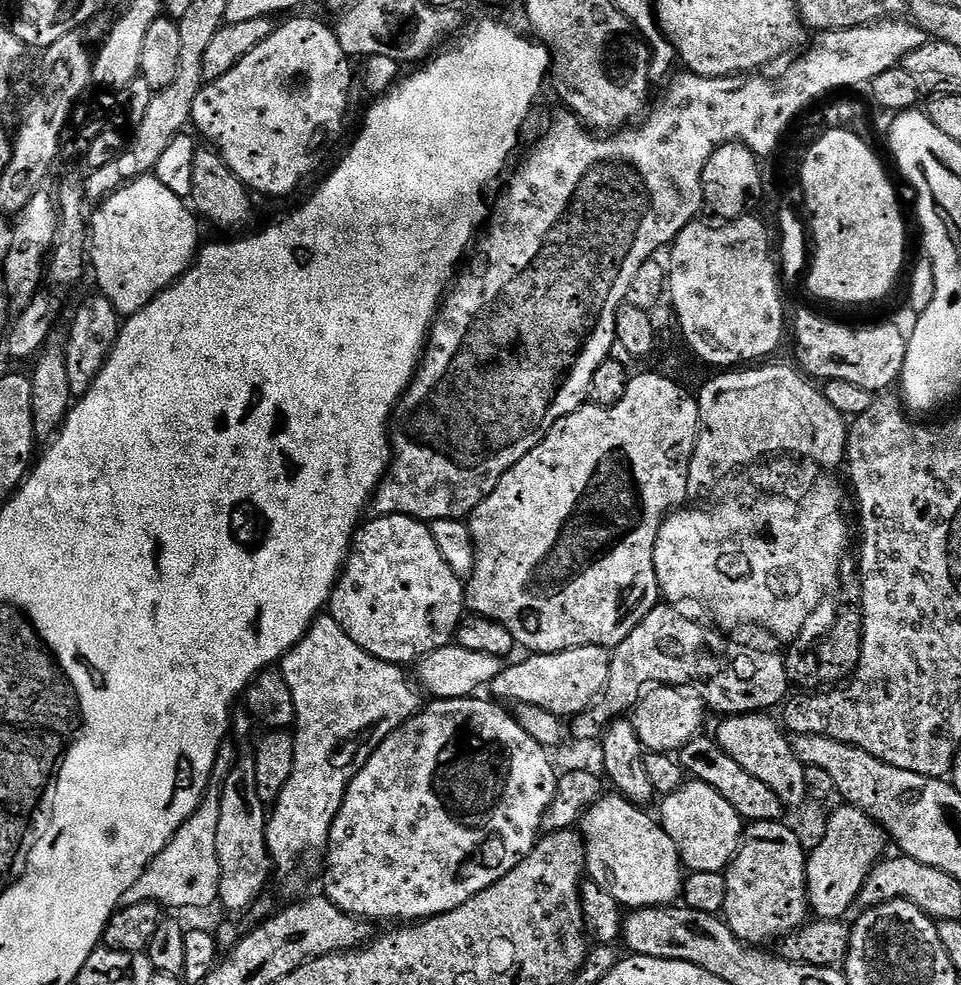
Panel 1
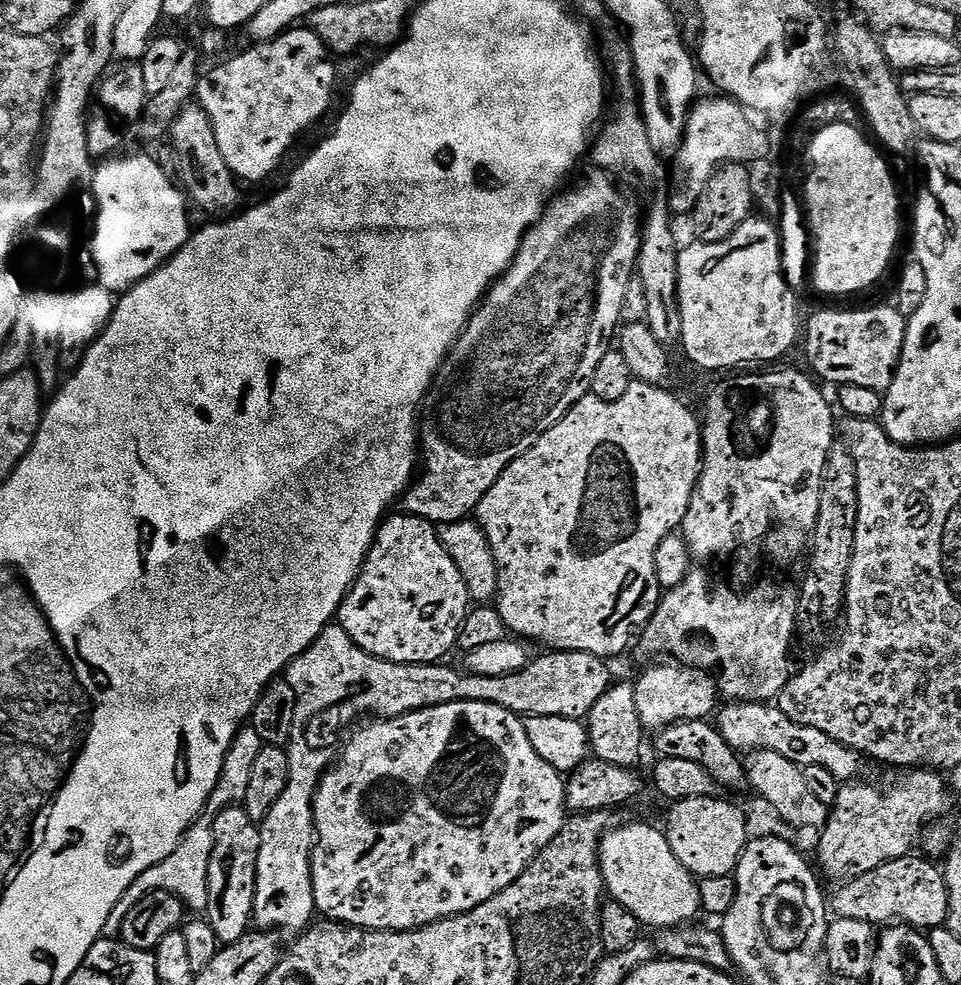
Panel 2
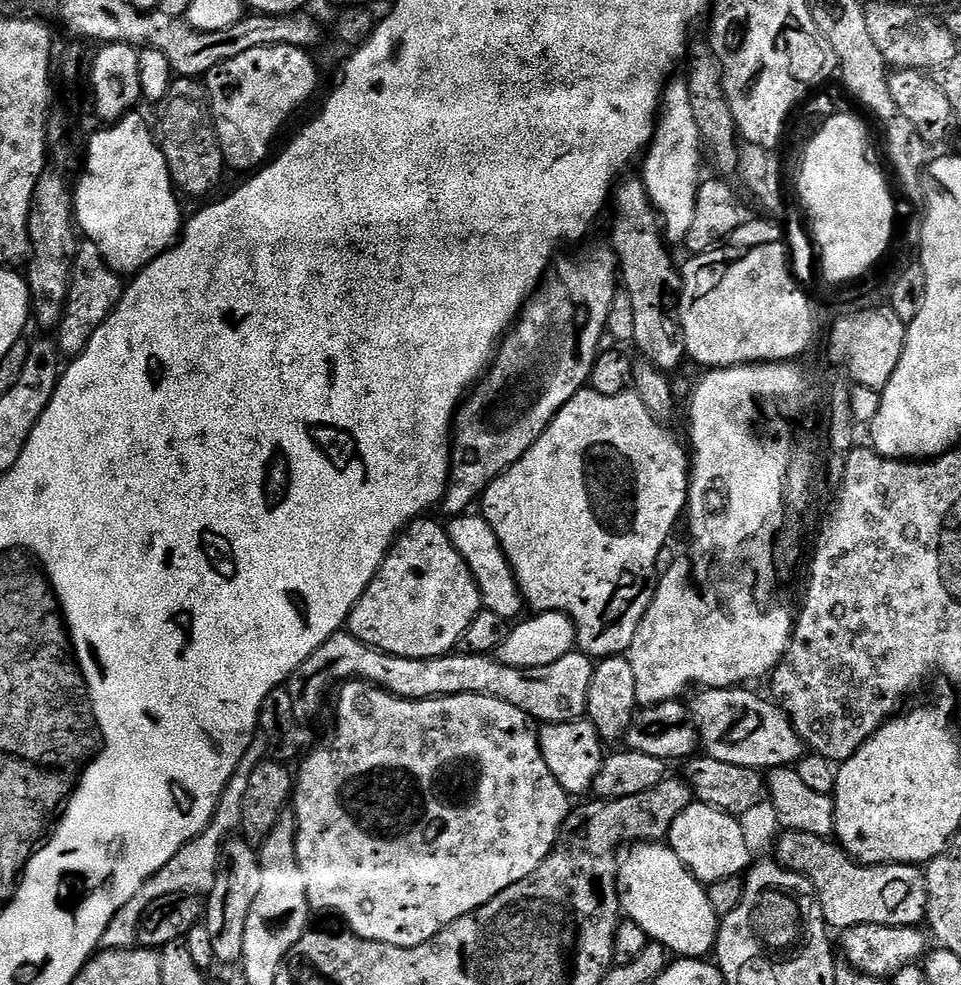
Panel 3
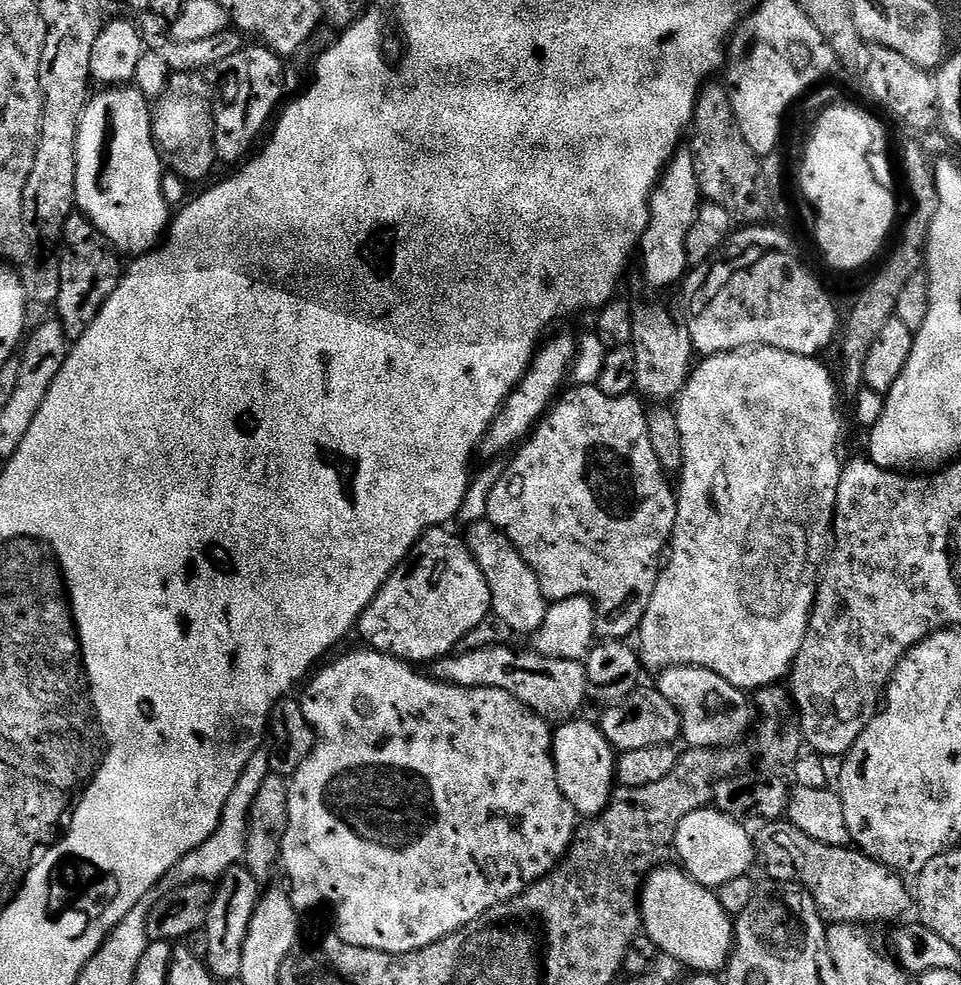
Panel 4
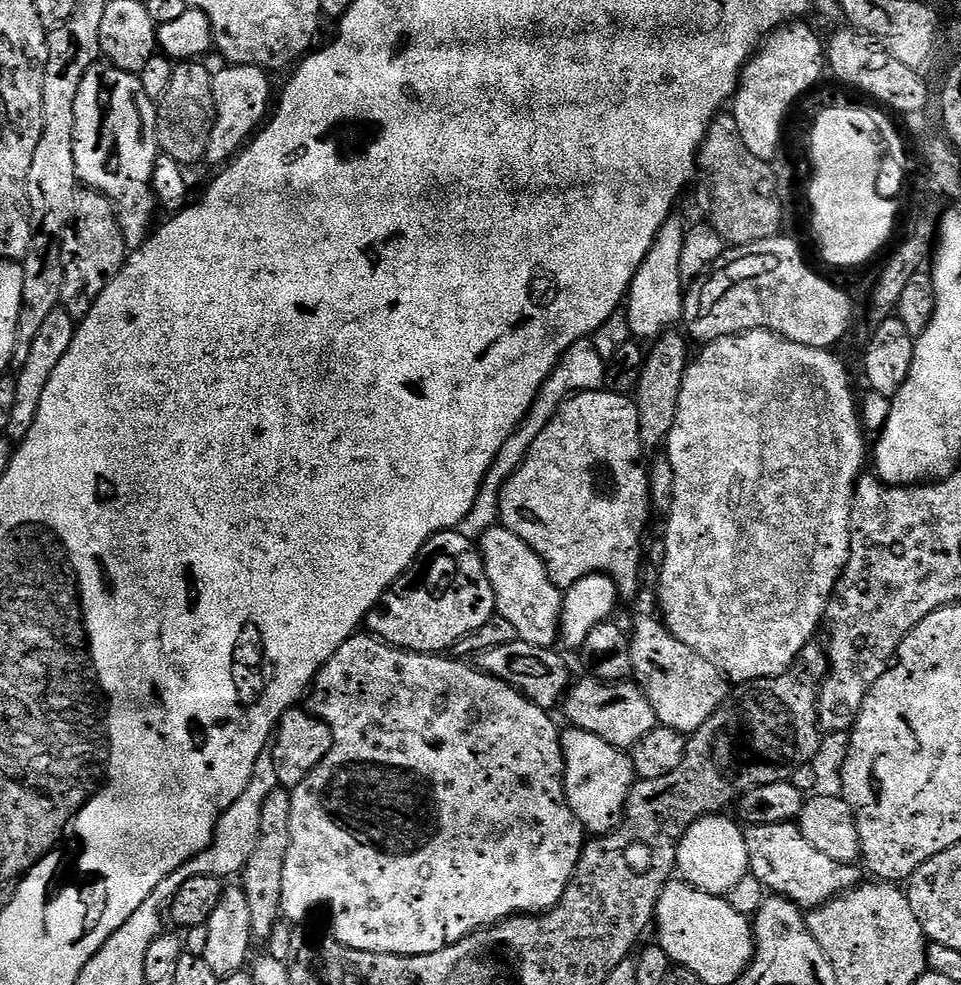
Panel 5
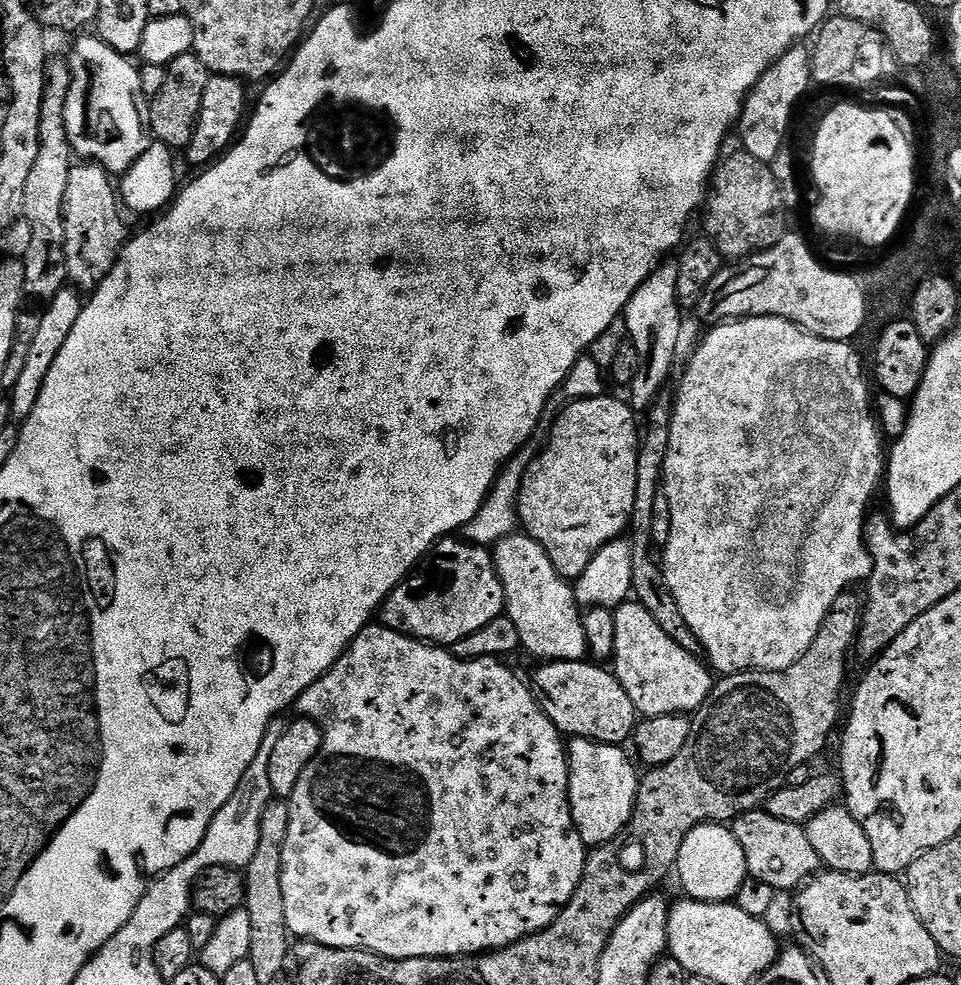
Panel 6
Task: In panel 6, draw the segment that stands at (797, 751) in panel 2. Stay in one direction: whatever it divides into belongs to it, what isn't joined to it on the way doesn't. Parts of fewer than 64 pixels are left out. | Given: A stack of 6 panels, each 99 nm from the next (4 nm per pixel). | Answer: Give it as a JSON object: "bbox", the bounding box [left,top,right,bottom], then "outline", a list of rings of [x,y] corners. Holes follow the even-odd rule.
{"bbox":[610,602,714,717],"outline":[[[625,602],[615,609],[615,614],[614,654],[610,664],[641,717],[692,714],[708,702],[714,676],[699,655],[682,650],[641,604]]]}

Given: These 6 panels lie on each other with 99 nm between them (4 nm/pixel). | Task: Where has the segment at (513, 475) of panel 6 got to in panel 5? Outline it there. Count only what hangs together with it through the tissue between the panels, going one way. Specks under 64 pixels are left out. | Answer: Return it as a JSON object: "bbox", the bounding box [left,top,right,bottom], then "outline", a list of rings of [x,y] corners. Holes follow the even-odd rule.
{"bbox":[458,339,608,542],"outline":[[[591,339],[579,340],[574,346],[568,348],[550,378],[546,380],[542,390],[536,396],[526,418],[520,424],[520,429],[509,438],[506,446],[502,446],[502,450],[494,458],[490,470],[478,490],[478,498],[474,502],[470,514],[466,514],[466,518],[462,518],[458,529],[462,534],[462,538],[479,542],[482,534],[486,534],[486,530],[497,527],[500,518],[500,495],[502,490],[508,479],[522,466],[530,446],[534,446],[534,438],[538,438],[538,434],[542,434],[542,430],[546,430],[546,426],[550,426],[554,414],[558,414],[560,407],[571,396],[577,396],[579,392],[601,391],[604,388],[604,379],[607,373],[608,365],[602,358],[602,354],[598,354],[598,350],[594,350]]]}

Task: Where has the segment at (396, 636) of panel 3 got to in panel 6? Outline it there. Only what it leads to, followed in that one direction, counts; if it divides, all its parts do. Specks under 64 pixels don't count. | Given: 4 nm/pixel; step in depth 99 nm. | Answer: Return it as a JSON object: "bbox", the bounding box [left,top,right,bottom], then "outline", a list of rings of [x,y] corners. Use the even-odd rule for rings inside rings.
{"bbox":[378,538,504,646],"outline":[[[445,538],[424,557],[408,579],[403,580],[384,599],[378,616],[384,627],[402,632],[413,640],[423,640],[433,646],[451,646],[474,634],[474,630],[482,630],[486,622],[494,622],[494,618],[498,618],[504,611],[504,587],[496,573],[491,551],[487,547],[467,543],[460,538]]]}

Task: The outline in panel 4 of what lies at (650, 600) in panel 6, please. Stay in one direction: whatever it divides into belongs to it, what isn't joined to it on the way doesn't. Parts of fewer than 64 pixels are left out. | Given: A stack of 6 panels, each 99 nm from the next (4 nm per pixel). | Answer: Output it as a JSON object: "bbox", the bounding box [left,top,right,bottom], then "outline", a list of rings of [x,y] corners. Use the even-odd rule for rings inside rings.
{"bbox":[630,303,694,402],"outline":[[[638,303],[632,309],[632,321],[634,334],[630,346],[634,350],[636,363],[635,391],[645,401],[652,400],[648,402],[675,401],[686,386],[694,367],[694,349],[687,323],[681,317],[679,320],[664,304]]]}

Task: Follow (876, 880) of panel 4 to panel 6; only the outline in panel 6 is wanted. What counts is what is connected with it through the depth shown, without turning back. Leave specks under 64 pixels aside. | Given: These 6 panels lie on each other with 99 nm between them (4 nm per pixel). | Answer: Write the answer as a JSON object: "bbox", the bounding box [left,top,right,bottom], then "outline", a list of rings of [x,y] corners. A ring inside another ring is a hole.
{"bbox":[730,810,821,893],"outline":[[[757,810],[737,816],[730,827],[734,838],[738,838],[738,846],[742,846],[742,854],[746,854],[749,877],[774,886],[777,893],[791,893],[821,871],[818,854],[801,825],[774,818],[767,810]]]}

